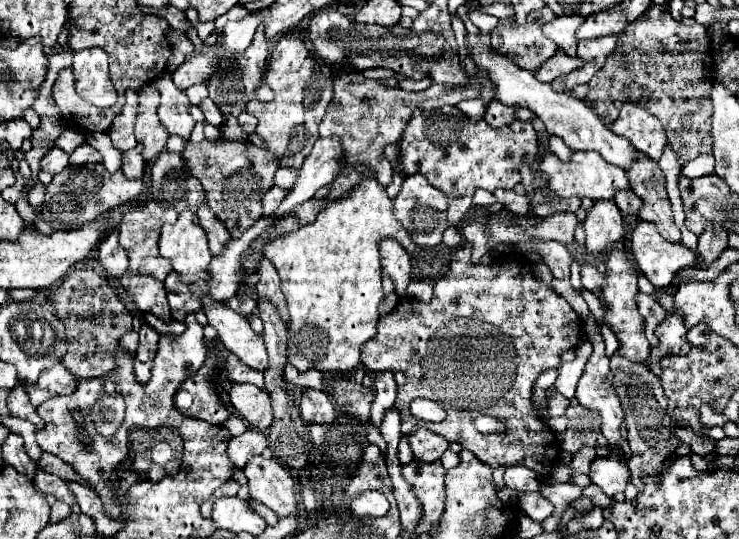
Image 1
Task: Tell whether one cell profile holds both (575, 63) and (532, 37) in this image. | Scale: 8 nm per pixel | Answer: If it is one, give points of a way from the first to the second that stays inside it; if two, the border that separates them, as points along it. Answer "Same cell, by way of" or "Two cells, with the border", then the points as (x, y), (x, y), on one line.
Two cells, with the border (534, 73), (537, 73), (539, 68), (542, 68), (542, 65), (560, 49)

